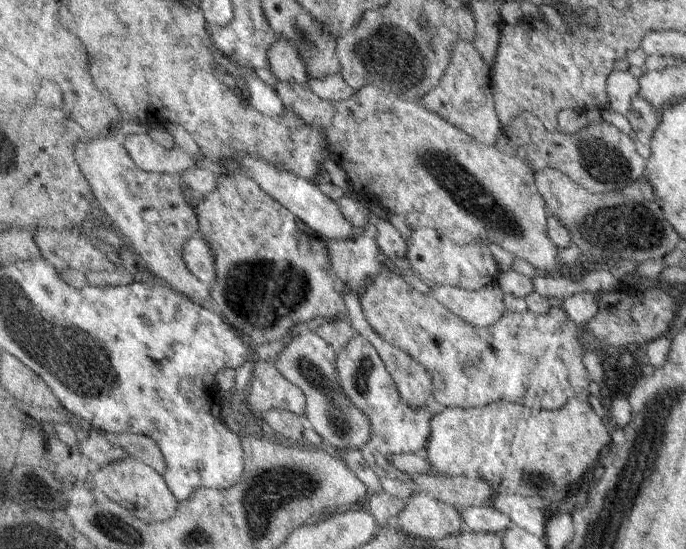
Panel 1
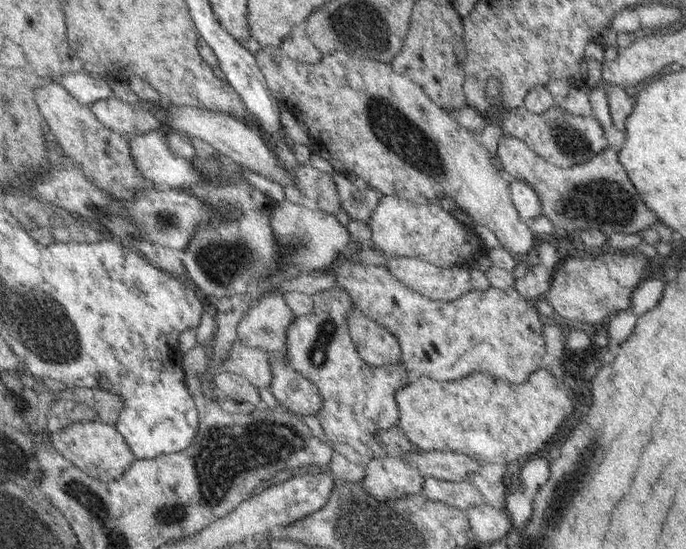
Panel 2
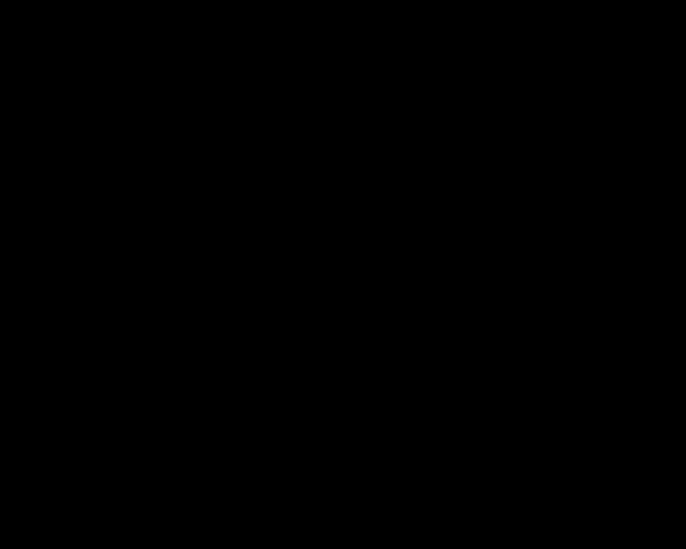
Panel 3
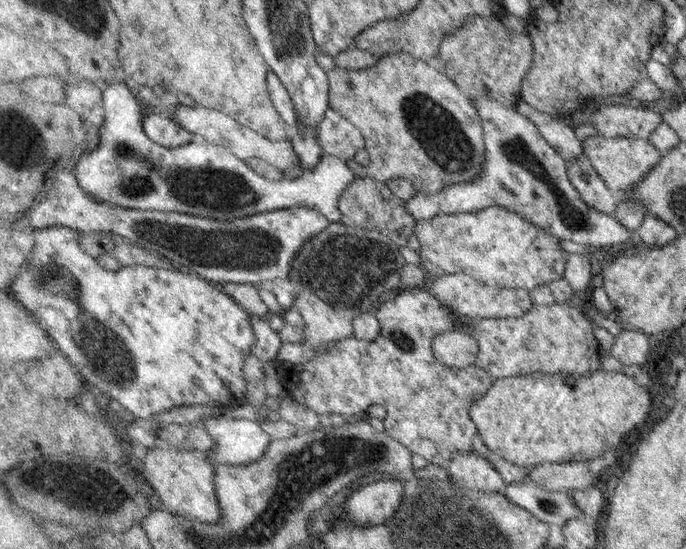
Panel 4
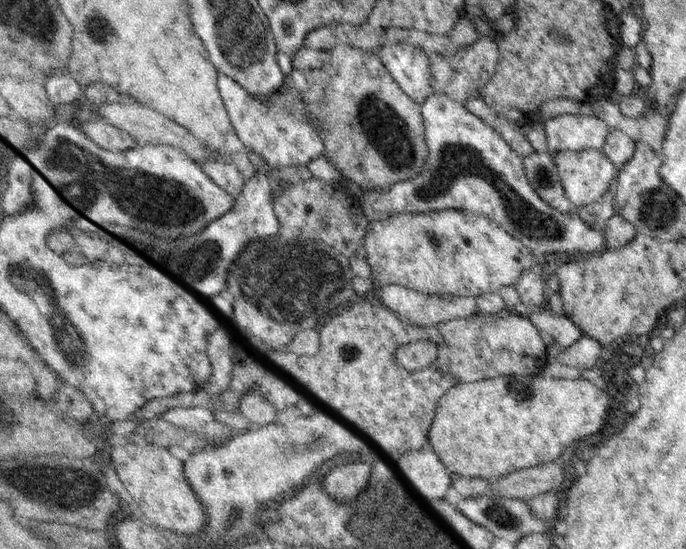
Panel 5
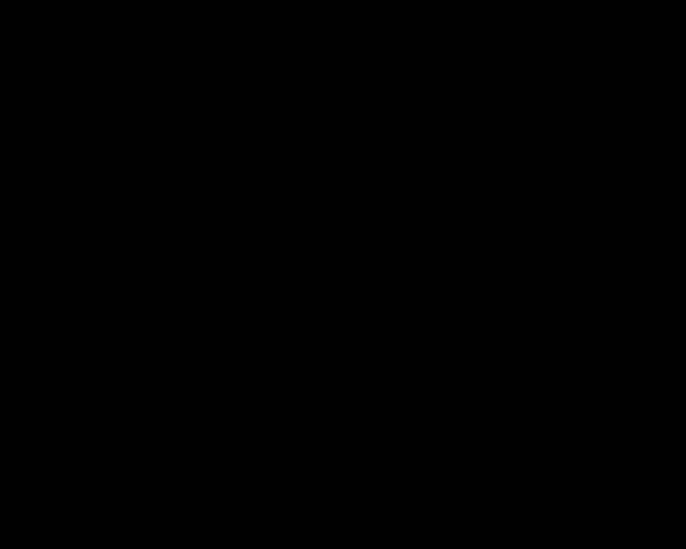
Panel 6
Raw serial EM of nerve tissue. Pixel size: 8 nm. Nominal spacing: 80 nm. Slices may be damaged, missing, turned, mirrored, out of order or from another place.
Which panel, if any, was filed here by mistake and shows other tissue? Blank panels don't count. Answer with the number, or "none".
none

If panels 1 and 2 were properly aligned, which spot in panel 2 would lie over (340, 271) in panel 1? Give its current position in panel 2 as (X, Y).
(308, 242)

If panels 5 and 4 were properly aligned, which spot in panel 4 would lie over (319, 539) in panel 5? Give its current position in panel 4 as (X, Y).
(350, 543)

